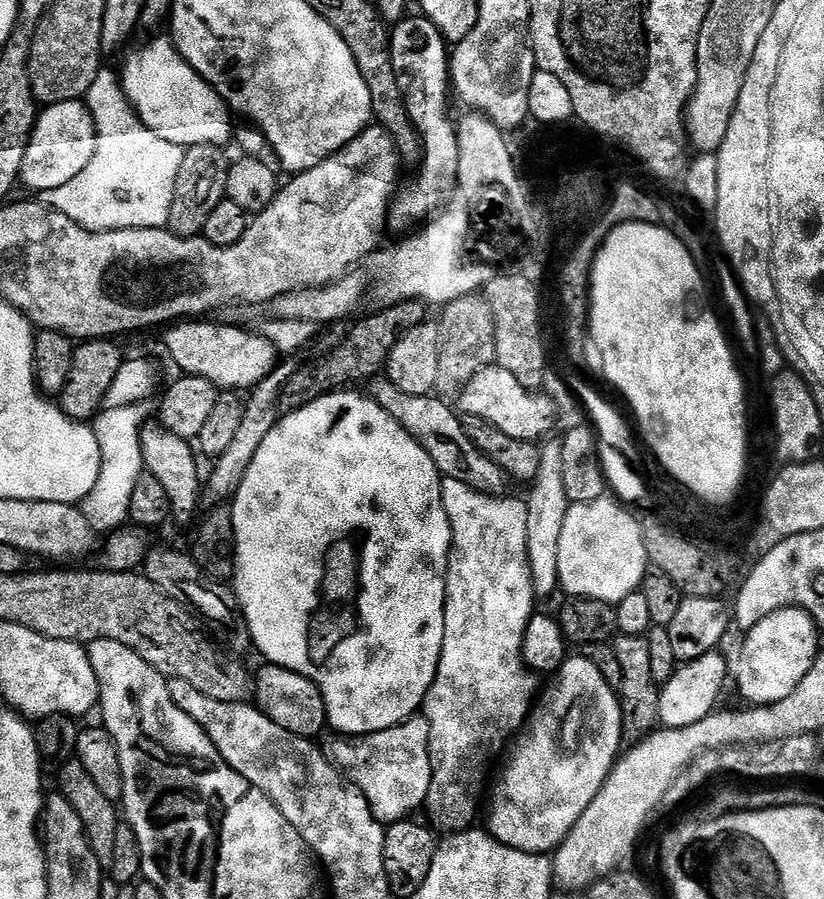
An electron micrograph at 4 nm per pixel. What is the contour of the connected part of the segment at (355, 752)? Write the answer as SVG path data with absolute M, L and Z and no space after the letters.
M413 718L403 726L398 728L388 728L384 732L373 735L371 738L340 738L336 745L333 746L332 752L330 751L330 759L333 764L341 770L341 772L352 781L353 784L358 785L362 790L362 794L368 799L368 803L372 805L373 812L376 813L376 819L381 822L395 822L395 821L407 821L411 812L416 812L424 803L428 800L428 791L432 788L432 764L434 768L434 756L428 753L428 743L434 740L434 728L427 724L426 721L420 720L421 718Z

